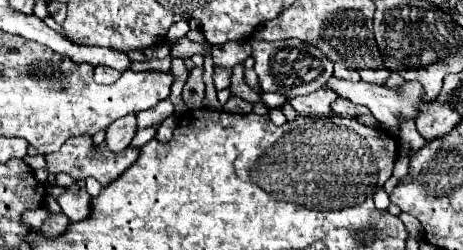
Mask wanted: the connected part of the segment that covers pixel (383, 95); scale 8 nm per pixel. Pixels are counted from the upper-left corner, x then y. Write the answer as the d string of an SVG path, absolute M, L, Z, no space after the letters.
M330 78L330 82L326 84L326 88L334 90L338 96L342 98L350 98L352 102L356 104L364 104L370 108L370 112L376 116L376 120L380 122L382 128L386 130L400 130L400 124L402 120L416 120L418 116L418 106L420 104L426 104L426 100L422 100L424 92L422 92L422 86L418 86L418 82L404 82L402 86L398 88L388 88L388 86L374 86L374 84L366 84L366 82L346 82L346 80L340 80L340 78Z

